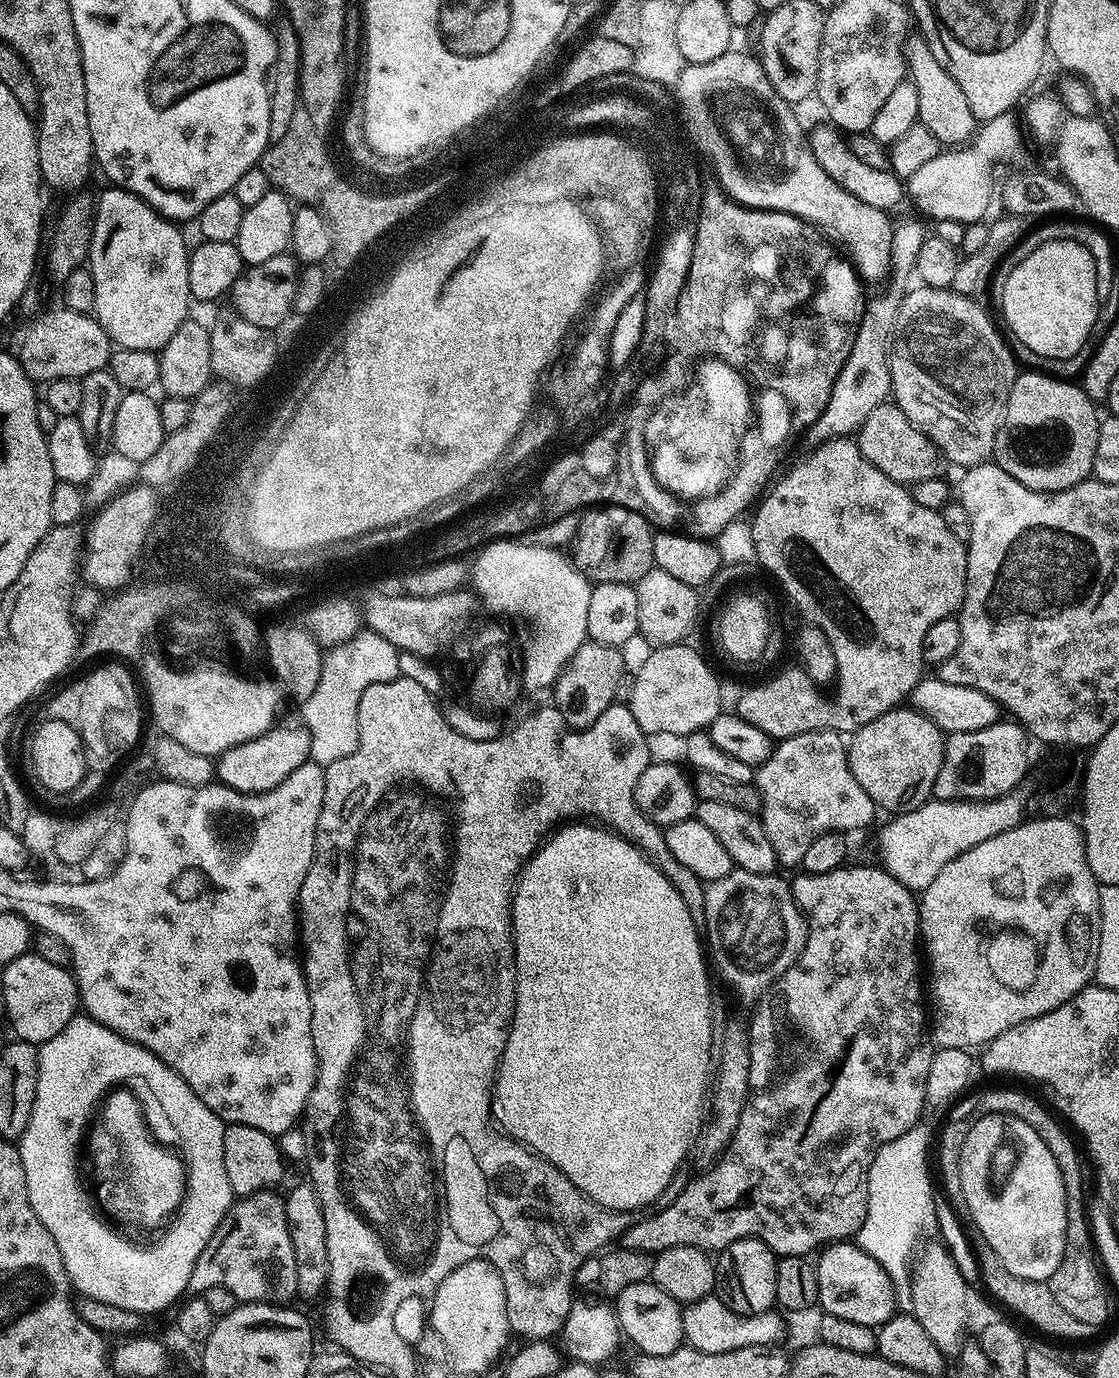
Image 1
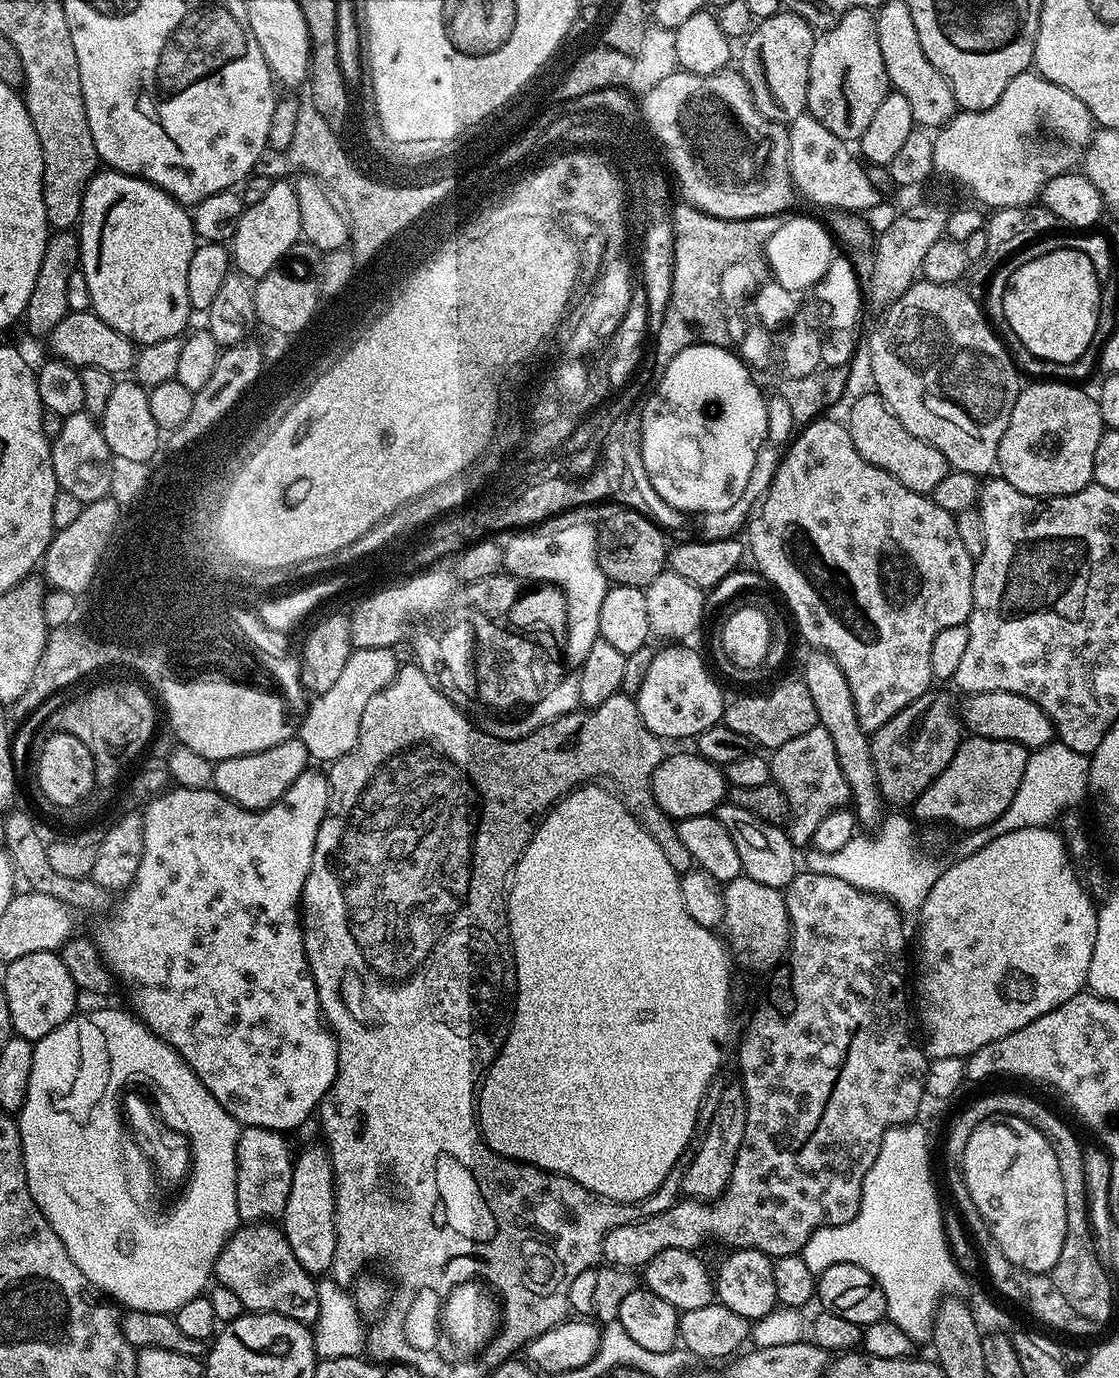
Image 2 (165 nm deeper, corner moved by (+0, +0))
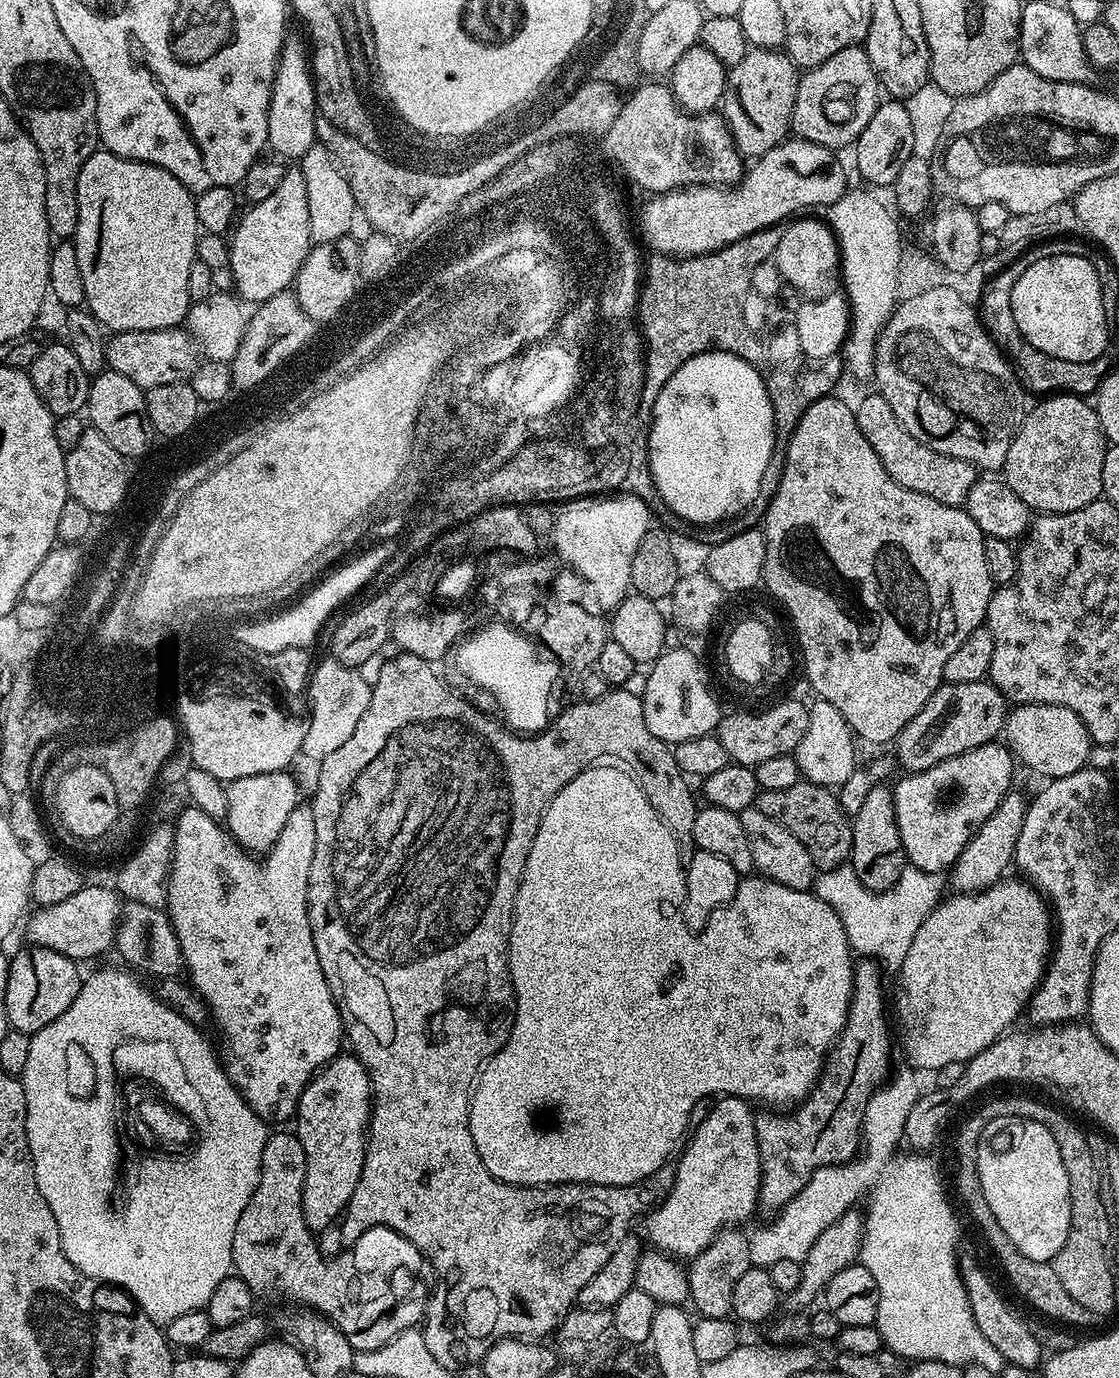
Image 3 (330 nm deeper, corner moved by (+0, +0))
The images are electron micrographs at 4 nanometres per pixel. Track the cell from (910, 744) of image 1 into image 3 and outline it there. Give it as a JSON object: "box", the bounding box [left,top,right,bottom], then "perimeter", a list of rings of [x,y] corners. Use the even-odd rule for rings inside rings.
{"box":[894,679,1009,774],"perimeter":[[[987,679],[969,684],[945,682],[932,695],[930,702],[926,702],[926,706],[922,706],[922,710],[918,710],[918,714],[914,714],[914,718],[910,718],[910,722],[906,722],[904,729],[897,734],[894,741],[894,749],[896,748],[895,763],[899,767],[901,764],[905,768],[903,771],[908,774],[925,772],[930,770],[930,766],[938,766],[938,762],[961,756],[963,752],[969,752],[983,744],[991,744],[1003,733],[1004,719],[1007,718],[1009,711],[1009,701],[1005,700],[1002,693]]]}

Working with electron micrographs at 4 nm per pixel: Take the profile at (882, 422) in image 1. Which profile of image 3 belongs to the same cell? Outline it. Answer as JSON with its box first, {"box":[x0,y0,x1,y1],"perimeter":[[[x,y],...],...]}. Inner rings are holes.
{"box":[854,394,978,505],"perimeter":[[[879,394],[864,396],[854,404],[858,430],[874,446],[874,454],[882,458],[882,466],[898,486],[906,486],[906,490],[914,490],[918,494],[926,494],[926,498],[934,498],[934,502],[963,505],[970,494],[970,486],[978,478],[978,470],[970,462],[962,462],[962,458],[950,458],[946,454],[938,454],[938,450],[930,450],[926,442],[918,442],[902,422],[898,422],[898,414],[890,410],[890,402]]]}

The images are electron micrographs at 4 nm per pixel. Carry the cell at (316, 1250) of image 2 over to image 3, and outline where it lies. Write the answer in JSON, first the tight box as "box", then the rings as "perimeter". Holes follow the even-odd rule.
{"box":[294,1054,372,1234],"perimeter":[[[355,1054],[332,1057],[302,1090],[294,1117],[294,1134],[306,1150],[306,1178],[301,1194],[301,1210],[305,1216],[305,1225],[313,1234],[322,1233],[327,1227],[335,1225],[348,1207],[358,1186],[358,1178],[362,1178],[366,1133],[371,1115],[372,1083],[363,1062]]]}

